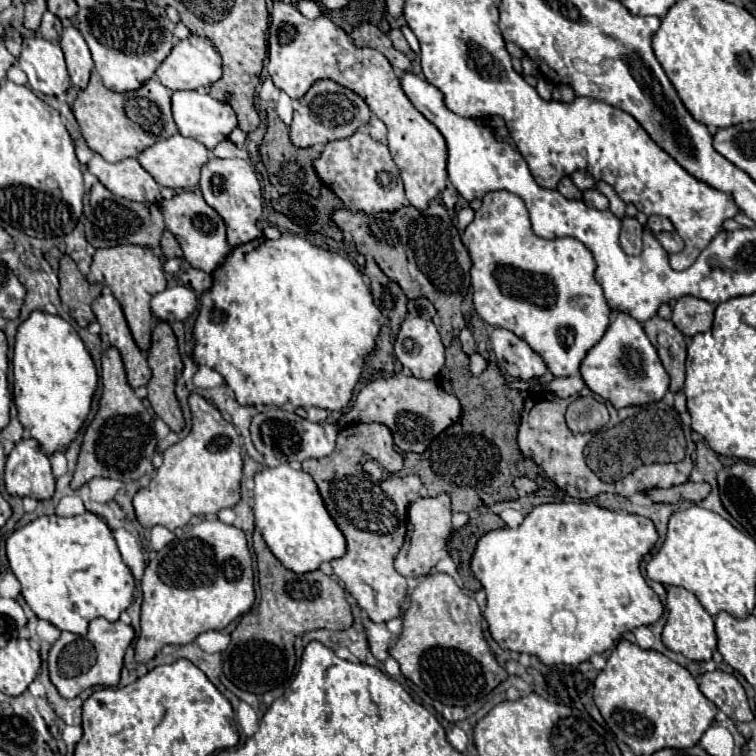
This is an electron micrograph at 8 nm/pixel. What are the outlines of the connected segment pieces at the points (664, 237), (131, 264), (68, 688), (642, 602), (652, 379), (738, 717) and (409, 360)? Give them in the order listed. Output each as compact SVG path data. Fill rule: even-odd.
M660 231L660 233L654 233L654 237L660 241L660 245L662 245L668 253L678 253L678 251L684 249L684 241L682 241L676 233Z
M118 245L108 249L98 249L92 257L90 272L87 275L90 284L103 283L112 289L114 297L120 301L132 337L138 349L150 349L150 333L152 333L152 311L150 299L166 289L166 277L160 259L152 253L150 247L140 245Z
M102 617L94 619L90 623L88 635L80 637L74 633L64 631L56 643L52 643L50 653L48 653L48 671L50 671L50 681L58 689L58 693L64 699L72 699L78 693L82 693L88 687L102 685L102 687L114 687L120 681L120 671L122 671L122 659L128 649L128 645L134 639L134 629L122 621L106 621Z
M550 503L534 507L520 527L482 535L470 561L474 577L486 591L484 619L502 649L528 653L544 665L580 665L594 653L610 649L626 631L656 623L664 607L640 573L640 559L658 541L650 519L616 513L594 503Z
M612 315L612 321L592 351L584 357L580 365L584 383L602 399L610 401L614 407L646 405L650 401L660 401L668 391L668 373L662 367L654 345L648 341L644 329L630 315Z
M724 671L704 673L700 677L700 691L732 721L752 721L754 715L740 681Z
M422 317L404 319L396 343L396 359L418 379L434 379L444 365L444 345L432 321Z

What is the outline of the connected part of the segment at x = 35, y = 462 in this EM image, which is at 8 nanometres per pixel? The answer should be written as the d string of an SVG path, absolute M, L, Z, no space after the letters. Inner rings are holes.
M22 439L14 445L6 459L4 483L6 491L18 497L34 497L44 501L54 495L50 461L36 439Z

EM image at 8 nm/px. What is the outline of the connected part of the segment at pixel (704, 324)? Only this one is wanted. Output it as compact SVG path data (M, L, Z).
M680 297L672 311L672 321L678 331L692 337L696 333L710 331L714 319L714 303L696 297Z

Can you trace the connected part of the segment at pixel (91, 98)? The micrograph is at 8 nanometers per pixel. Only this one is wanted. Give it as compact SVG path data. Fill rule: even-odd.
M92 71L88 87L76 97L72 111L88 147L102 155L108 163L116 163L126 157L138 157L146 147L158 143L160 139L168 139L178 131L170 111L170 97L172 91L164 87L158 77L150 77L140 89L122 95L106 89L100 75ZM126 113L134 113L134 119Z

